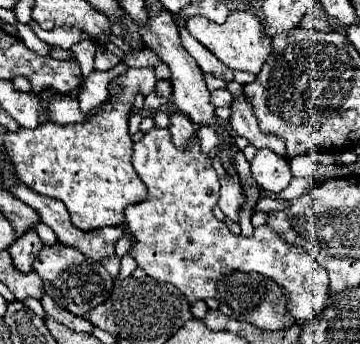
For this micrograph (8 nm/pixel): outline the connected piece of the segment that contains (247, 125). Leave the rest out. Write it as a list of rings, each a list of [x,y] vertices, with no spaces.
[[[243,95],[239,99],[235,99],[231,105],[229,125],[237,135],[247,137],[255,149],[265,147],[265,149],[271,149],[273,153],[277,153],[281,157],[287,157],[287,149],[285,149],[283,139],[279,139],[277,135],[265,135],[263,131],[259,131],[259,125],[257,125],[253,111],[251,111],[251,105],[247,103],[247,99]]]

